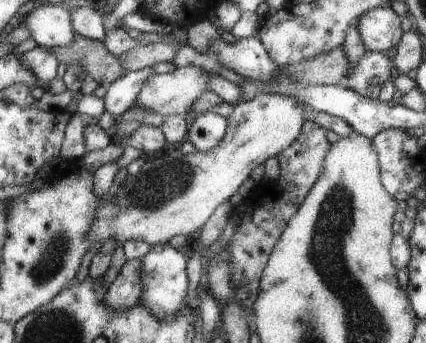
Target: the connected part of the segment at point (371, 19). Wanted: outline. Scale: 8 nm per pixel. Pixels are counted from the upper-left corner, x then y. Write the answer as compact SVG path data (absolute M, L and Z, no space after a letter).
M389 7L366 10L356 18L356 27L367 51L386 52L402 37L400 18Z

